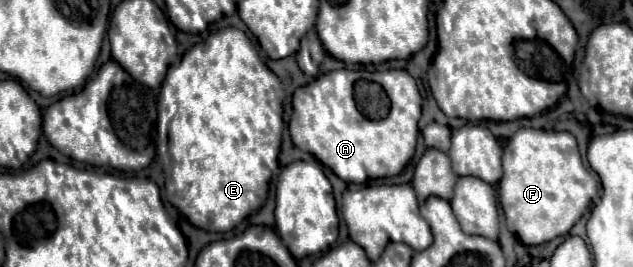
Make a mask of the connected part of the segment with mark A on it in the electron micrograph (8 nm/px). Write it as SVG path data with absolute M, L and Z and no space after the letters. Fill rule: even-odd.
M403 69L376 71L373 77L391 101L387 118L381 120L368 119L355 106L354 84L361 78L369 79L365 71L327 72L307 86L297 88L293 94L293 116L289 120L293 144L313 154L345 182L361 184L369 178L397 176L415 154L419 136L417 122L421 118L421 94L417 82Z

